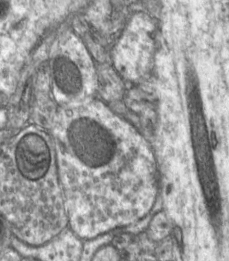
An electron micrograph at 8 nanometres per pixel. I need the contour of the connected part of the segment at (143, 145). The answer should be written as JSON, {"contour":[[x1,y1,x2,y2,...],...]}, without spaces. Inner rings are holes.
{"contour":[[99,96,89,98,81,102,58,106,58,111,53,121,52,127,47,132,51,135,56,150,58,178,64,193,69,228,78,238,83,241,89,240,101,234,107,233,115,228,134,224,140,219,144,218,151,211,159,194,158,164,151,144,128,120,114,113,109,108,108,104,104,102]]}

